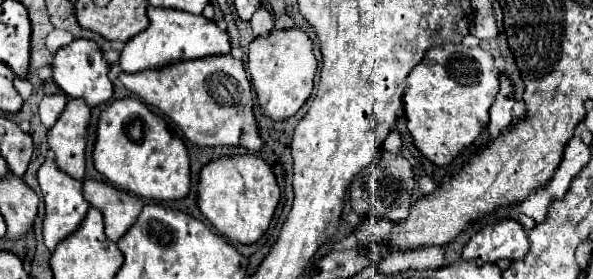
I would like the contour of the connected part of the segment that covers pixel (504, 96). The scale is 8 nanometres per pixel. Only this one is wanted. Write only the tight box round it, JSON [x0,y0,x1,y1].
[489,70,515,138]

